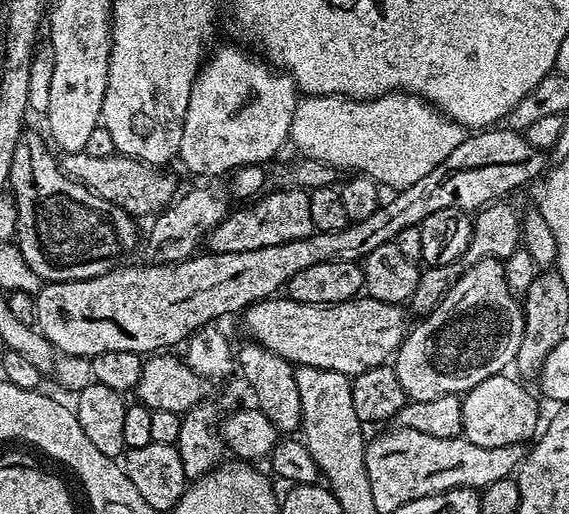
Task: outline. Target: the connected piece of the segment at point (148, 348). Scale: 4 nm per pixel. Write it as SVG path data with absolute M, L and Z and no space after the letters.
M486 128L480 132L470 133L423 180L415 180L415 184L398 189L390 202L382 201L377 210L367 216L367 220L350 222L339 232L323 232L318 230L307 235L303 240L291 240L287 244L271 244L271 248L259 248L251 252L227 252L214 254L201 252L182 262L164 264L144 264L145 266L129 266L118 264L111 272L103 276L95 276L87 280L74 282L51 282L42 285L35 294L35 326L38 331L53 345L54 350L62 355L81 357L92 360L103 352L135 352L142 356L152 356L170 348L180 347L182 343L193 337L199 330L206 329L216 318L224 314L240 315L247 307L256 302L272 298L280 288L288 287L291 276L303 272L303 268L311 268L311 264L343 264L344 262L360 263L379 244L387 244L397 239L403 228L420 226L427 216L440 210L463 210L478 212L504 199L504 194L540 179L546 173L546 155L531 144L527 144L524 133L508 128Z

